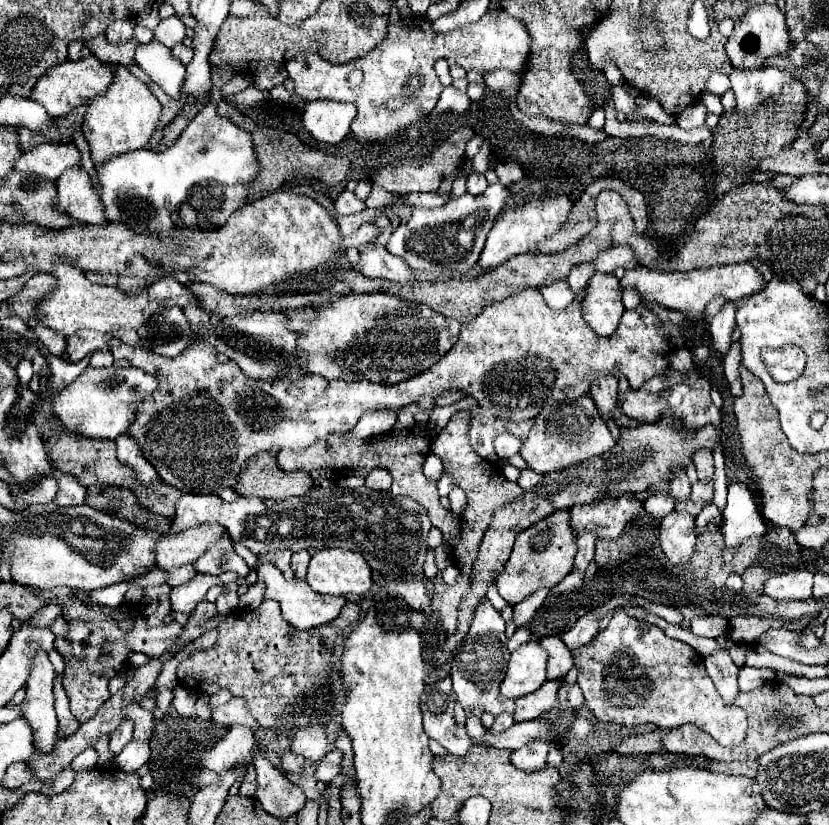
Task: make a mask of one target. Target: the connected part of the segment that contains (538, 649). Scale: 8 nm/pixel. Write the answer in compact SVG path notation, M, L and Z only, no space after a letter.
M529 640L511 652L505 678L501 682L501 696L521 698L535 692L545 678L547 652L539 640Z

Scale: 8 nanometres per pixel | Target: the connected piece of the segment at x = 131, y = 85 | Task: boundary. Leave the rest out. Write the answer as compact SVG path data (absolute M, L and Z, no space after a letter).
M111 66L111 70L115 74L111 88L107 88L101 96L93 96L93 100L89 100L87 114L81 124L85 140L91 148L91 160L95 164L101 164L109 156L143 148L155 132L155 124L161 114L159 100L151 94L147 84L129 72L127 66Z

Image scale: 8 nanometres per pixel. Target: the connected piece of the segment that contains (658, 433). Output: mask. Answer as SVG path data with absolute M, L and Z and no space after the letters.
M665 420L659 424L641 424L635 428L621 428L619 440L611 450L607 450L607 452L603 452L591 460L583 460L571 468L545 474L545 478L535 488L523 492L519 498L515 498L513 502L499 508L493 514L493 520L491 520L491 524L489 524L489 528L481 540L477 560L472 566L472 582L459 606L457 618L459 624L457 624L455 632L451 634L451 644L445 642L445 646L443 646L445 656L449 656L453 652L453 648L467 634L469 622L473 620L473 610L479 601L486 596L488 585L503 570L503 564L505 564L505 560L513 548L515 536L521 530L529 528L537 520L551 516L557 510L569 510L571 506L577 506L577 504L593 504L593 502L599 502L605 498L617 498L623 494L647 492L651 486L655 486L663 480L669 480L671 470L677 464L679 466L691 464L691 456L693 456L695 448L713 448L713 444L719 440L721 440L721 434L715 428L711 428L709 424L697 432L689 432L689 434L683 428L673 428Z

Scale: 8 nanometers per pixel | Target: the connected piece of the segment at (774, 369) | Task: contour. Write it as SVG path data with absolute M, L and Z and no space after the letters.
M785 346L785 348L765 348L761 352L767 372L775 382L787 384L797 380L803 374L805 368L805 354L803 352L793 352L793 346Z

